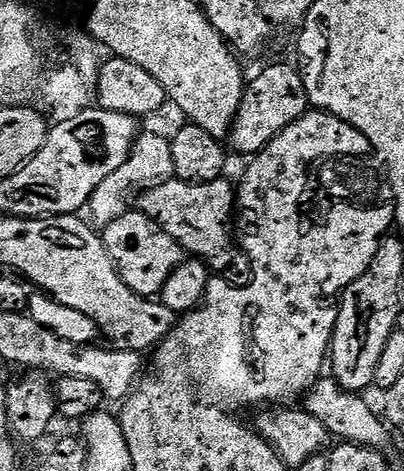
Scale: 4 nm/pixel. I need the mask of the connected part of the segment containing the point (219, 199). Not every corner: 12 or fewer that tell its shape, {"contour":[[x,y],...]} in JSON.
{"contour":[[173,178],[145,188],[138,210],[185,253],[224,274],[236,188]]}

